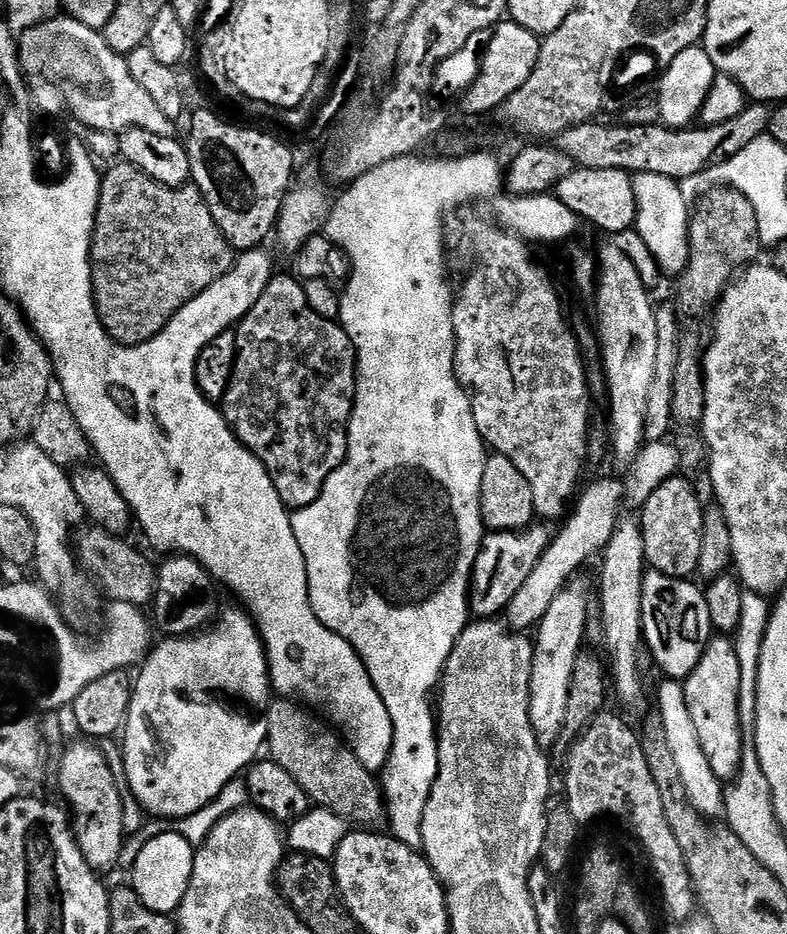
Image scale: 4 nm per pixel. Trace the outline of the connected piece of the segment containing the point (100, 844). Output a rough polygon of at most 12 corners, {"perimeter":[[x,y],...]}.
{"perimeter":[[99,747],[60,760],[72,835],[97,874],[124,852],[121,785]]}

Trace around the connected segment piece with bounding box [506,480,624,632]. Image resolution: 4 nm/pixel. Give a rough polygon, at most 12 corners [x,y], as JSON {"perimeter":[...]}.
{"perimeter":[[596,480],[506,609],[536,627],[622,519],[624,488]]}

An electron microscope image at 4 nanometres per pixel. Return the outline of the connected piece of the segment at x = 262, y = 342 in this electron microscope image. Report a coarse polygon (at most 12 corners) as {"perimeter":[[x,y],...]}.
{"perimeter":[[273,275],[235,333],[226,422],[284,507],[348,453],[354,346]]}

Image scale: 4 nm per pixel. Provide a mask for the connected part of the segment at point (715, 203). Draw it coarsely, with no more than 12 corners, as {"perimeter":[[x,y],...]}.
{"perimeter":[[712,186],[690,216],[679,311],[709,315],[762,251],[750,198]]}

